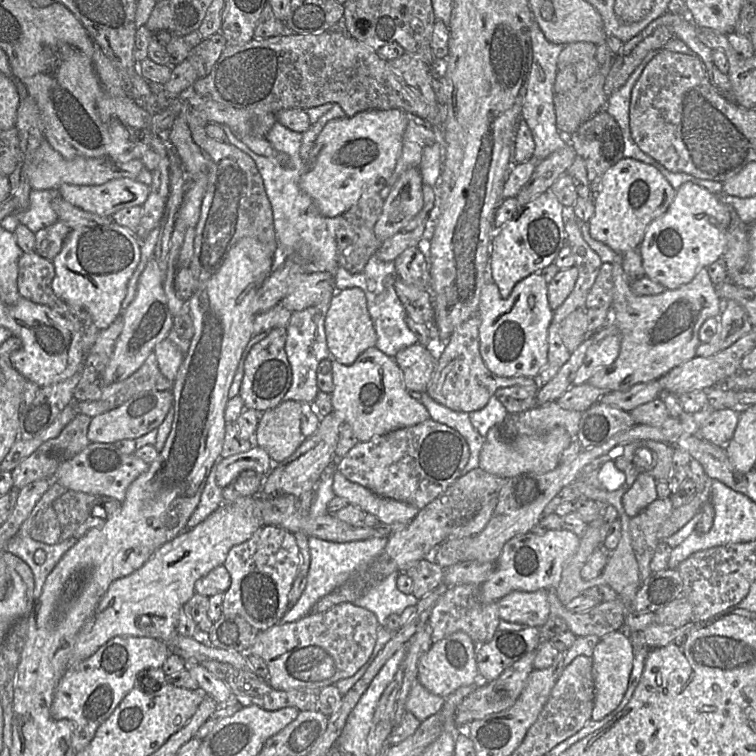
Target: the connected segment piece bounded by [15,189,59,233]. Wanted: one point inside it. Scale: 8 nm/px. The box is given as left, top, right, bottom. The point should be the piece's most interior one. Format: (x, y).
(39, 214)

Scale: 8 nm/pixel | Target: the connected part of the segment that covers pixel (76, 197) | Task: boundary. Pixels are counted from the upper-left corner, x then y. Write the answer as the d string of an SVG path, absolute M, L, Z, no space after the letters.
M117 178L101 185L63 184L58 193L72 205L102 217L132 206L142 206L150 185L137 179Z

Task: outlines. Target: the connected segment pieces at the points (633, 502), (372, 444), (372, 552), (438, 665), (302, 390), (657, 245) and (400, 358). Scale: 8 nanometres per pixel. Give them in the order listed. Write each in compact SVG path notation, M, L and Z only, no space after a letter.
M640 474L622 497L622 505L631 518L643 511L655 501L657 496L657 480L648 474Z
M429 418L367 442L359 441L339 458L336 468L346 479L376 495L409 503L421 510L460 477L469 454L468 444L459 432Z
M314 536L308 537L310 565L306 586L298 601L288 608L281 621L289 623L310 614L313 606L322 597L333 592L351 576L372 564L383 553L387 541L387 537L371 537L351 542L332 542Z
M458 631L432 643L418 662L417 680L431 693L447 698L463 686L474 685L481 680L476 662L476 644L465 632Z
M321 302L318 305L301 311L292 312L287 325L287 338L285 350L292 371L292 383L283 401L294 400L298 402L313 403L318 393L317 369L322 360L331 358L328 349L325 320L329 304Z
M692 182L682 184L676 190L675 198L666 212L647 227L638 247L642 257L644 275L669 290L688 284L701 269L707 268L723 256L727 244L729 223L729 208L717 195Z
M417 342L401 349L394 358L403 373L406 388L425 392L437 366L433 352Z

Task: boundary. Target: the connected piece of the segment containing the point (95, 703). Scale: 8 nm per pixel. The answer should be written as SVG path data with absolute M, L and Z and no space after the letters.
M117 636L89 658L68 667L56 687L50 713L54 720L67 719L73 723L72 747L75 753L89 745L98 727L137 686L141 674L162 667L170 653L169 645L155 638Z

